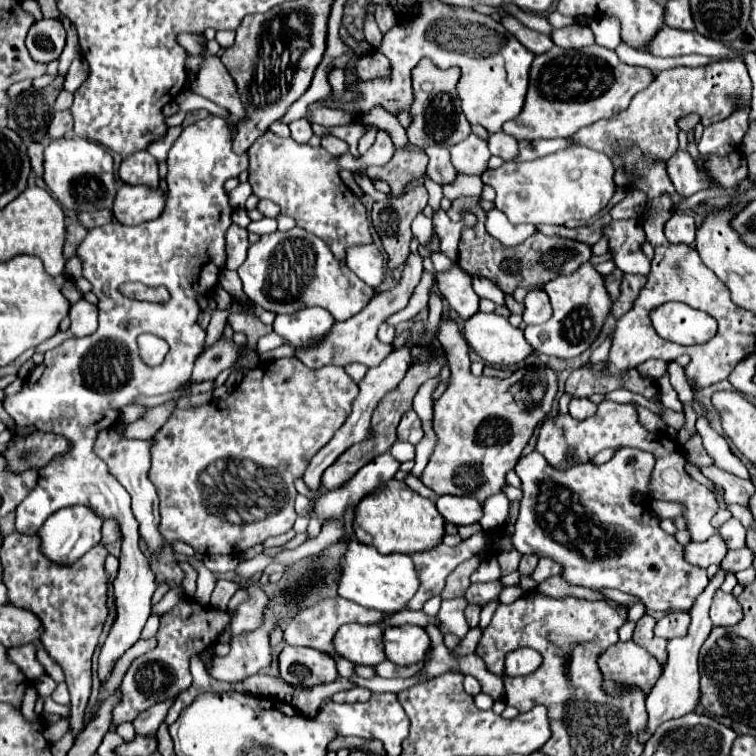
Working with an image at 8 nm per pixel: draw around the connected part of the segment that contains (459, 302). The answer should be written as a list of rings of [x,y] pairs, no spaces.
[[[454,263],[448,271],[436,273],[438,279],[438,289],[440,293],[448,299],[450,307],[462,317],[470,317],[478,313],[478,301],[480,297],[472,289],[472,277]]]

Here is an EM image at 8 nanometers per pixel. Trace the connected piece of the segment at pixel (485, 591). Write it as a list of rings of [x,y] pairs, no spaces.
[[[472,583],[466,591],[465,598],[471,604],[486,605],[490,601],[499,601],[502,585],[496,583]]]

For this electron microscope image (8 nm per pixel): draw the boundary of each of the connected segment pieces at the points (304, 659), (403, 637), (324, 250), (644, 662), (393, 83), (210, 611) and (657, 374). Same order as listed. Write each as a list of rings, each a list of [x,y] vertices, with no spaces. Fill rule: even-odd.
[[[284,647],[280,653],[280,677],[290,683],[302,683],[306,687],[314,687],[314,685],[324,685],[324,683],[332,683],[338,679],[338,669],[336,669],[336,661],[322,651],[310,649],[310,647]]]
[[[402,625],[386,627],[384,631],[386,657],[396,665],[414,665],[420,663],[430,649],[430,637],[424,627]]]
[[[294,227],[292,231],[286,231],[286,233],[274,231],[270,235],[262,235],[258,243],[250,245],[248,259],[238,269],[238,275],[244,283],[244,293],[250,297],[250,301],[256,307],[270,311],[274,315],[294,313],[304,307],[324,307],[334,315],[336,321],[346,321],[352,315],[360,313],[374,295],[372,287],[368,287],[364,281],[360,281],[342,261],[338,263],[338,259],[330,253],[328,245],[322,239],[314,237],[312,233],[308,233],[300,227]]]
[[[618,641],[608,647],[598,657],[598,665],[602,671],[602,689],[610,695],[622,695],[632,687],[648,695],[664,671],[664,665],[634,641]]]
[[[440,1],[422,3],[420,13],[408,19],[408,27],[392,27],[384,35],[378,51],[384,53],[392,63],[390,79],[360,81],[350,89],[362,91],[362,97],[344,105],[336,103],[334,95],[330,95],[324,99],[326,107],[342,107],[352,115],[364,115],[374,105],[382,105],[394,115],[398,115],[400,109],[408,111],[412,105],[410,73],[422,57],[430,57],[440,69],[448,69],[454,65],[462,69],[462,77],[458,81],[458,97],[462,101],[466,119],[472,125],[482,125],[490,133],[496,133],[506,121],[520,115],[529,86],[530,65],[534,59],[534,54],[522,47],[514,35],[502,29],[500,21],[472,9],[450,7]],[[496,37],[504,37],[504,43],[494,51]]]
[[[184,599],[180,605],[176,605],[170,613],[164,613],[160,619],[160,631],[158,631],[158,645],[156,649],[148,651],[146,655],[132,661],[128,667],[124,681],[122,681],[122,701],[114,709],[114,725],[120,723],[132,723],[138,713],[150,709],[152,705],[176,697],[178,693],[186,691],[192,685],[190,675],[190,657],[196,653],[204,653],[208,647],[212,647],[222,633],[222,629],[228,625],[230,617],[224,611],[218,611],[214,607],[204,607],[196,603],[194,599]]]
[[[650,359],[642,365],[638,365],[636,369],[638,369],[638,373],[642,373],[642,377],[658,381],[660,377],[664,377],[668,373],[668,363],[662,361],[662,359]]]

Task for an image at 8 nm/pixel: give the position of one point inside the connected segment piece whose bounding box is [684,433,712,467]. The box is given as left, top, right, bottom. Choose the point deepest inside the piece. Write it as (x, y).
(695, 451)

